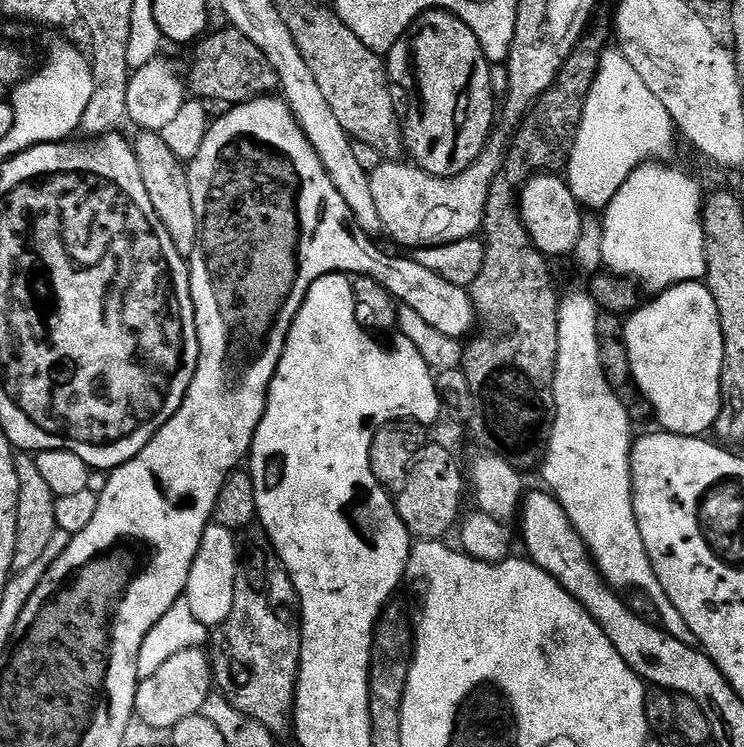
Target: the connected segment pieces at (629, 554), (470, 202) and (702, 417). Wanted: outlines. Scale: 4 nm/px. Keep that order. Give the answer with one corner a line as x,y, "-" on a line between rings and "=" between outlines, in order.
587,291
572,292
569,296
565,295
560,301
560,317
558,318
558,358
556,359
556,377
552,383
552,392
556,396
556,421
552,427
552,437
548,440
548,451
543,457
544,463
544,480
547,491
556,497
556,500
565,508
566,514
569,515
570,522
577,528
578,534
581,535
585,542
585,546
589,549
595,566
601,573
602,577
617,590
625,590
624,588
638,588
644,590
648,594
649,601
658,603
661,608
661,616
663,628
669,632
672,637
678,639
684,645
691,648
699,647
694,632
686,624
686,620
682,618
678,610
674,609
674,604
670,602
670,598
666,596
666,592
662,590
662,584
658,582
657,575
654,574
654,566
650,562
650,558
646,554
646,546
642,542
642,534
638,530
638,522
634,514
634,502
632,501
632,446
634,443
634,431
632,432
633,417
628,415
628,409
620,399
617,398
615,392
608,384
608,380
604,377
602,370
602,362
598,358
598,305
=
493,131
479,160
457,176
432,176
408,162
380,163
378,170
370,174
370,190
374,193
384,232
392,235
404,250
437,248
476,236
484,222
490,186
504,165
509,143
509,133
=
689,282
667,288
651,299
624,320
632,378
663,431
703,437
715,429
720,413
724,343
714,294
707,283

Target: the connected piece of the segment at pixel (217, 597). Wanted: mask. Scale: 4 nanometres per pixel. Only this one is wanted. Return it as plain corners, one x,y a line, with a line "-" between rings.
215,522
209,523
207,530
202,534
198,554
190,566
190,578
184,587
183,599
190,602
194,618
198,618
198,622
202,622
210,630
225,624
230,618
230,610
234,610
237,543
237,537
229,528

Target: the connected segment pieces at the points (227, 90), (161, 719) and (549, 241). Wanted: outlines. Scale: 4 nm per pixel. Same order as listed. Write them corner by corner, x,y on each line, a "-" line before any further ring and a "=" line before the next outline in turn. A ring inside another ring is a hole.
224,26
221,32
213,31
205,35
195,45
192,65
186,71
186,84
193,97
205,102
221,100
224,106
245,104
248,100
257,100
260,96
275,93
280,87
274,66
266,60
266,54
231,26
-
213,35
213,36
212,36
=
198,648
182,650
182,654
174,654
170,662
158,666
154,674
141,679
136,688
135,719
139,723
141,720
148,728
170,730
178,722
182,722
182,718
197,715
213,688
214,677
209,653
=
536,174
524,186
523,192
520,193
518,201
520,206
520,217
526,226
526,230
530,234
530,238
538,250
549,258
555,256
571,257
578,246
578,238
582,238
582,222
585,218
585,213
582,211
582,205
574,198
574,194
570,190
567,179
560,180
556,174

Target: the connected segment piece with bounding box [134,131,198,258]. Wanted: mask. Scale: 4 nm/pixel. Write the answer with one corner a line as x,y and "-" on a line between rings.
141,131
140,137
134,140
138,171
142,174
142,182
146,186
146,194
150,194
150,202
154,205
154,214
158,214
158,222
166,226
166,234
170,234
170,242
174,242
174,250
186,258
194,254
194,246
198,238
198,218
194,218
194,202
190,194
188,169
185,161
179,160
166,146
163,135
158,132

